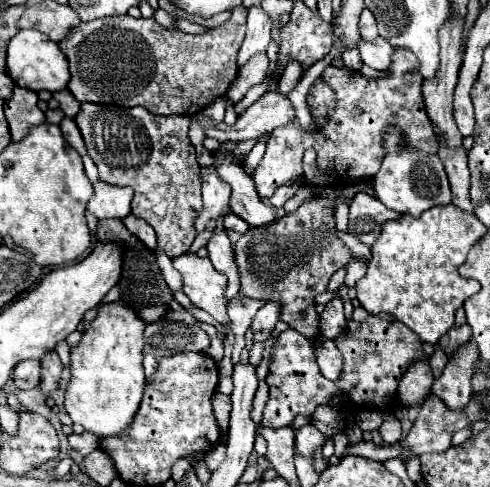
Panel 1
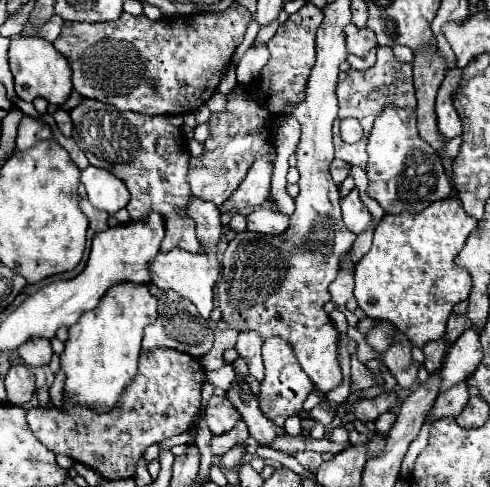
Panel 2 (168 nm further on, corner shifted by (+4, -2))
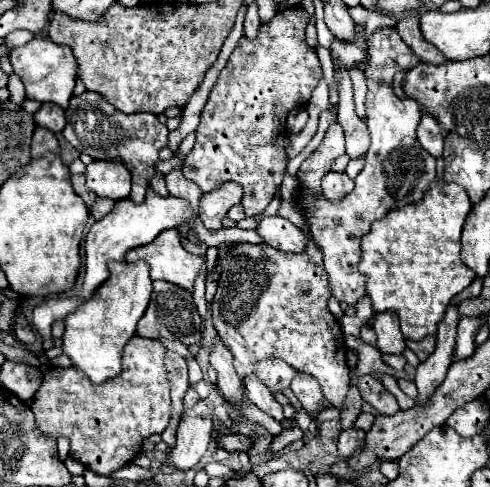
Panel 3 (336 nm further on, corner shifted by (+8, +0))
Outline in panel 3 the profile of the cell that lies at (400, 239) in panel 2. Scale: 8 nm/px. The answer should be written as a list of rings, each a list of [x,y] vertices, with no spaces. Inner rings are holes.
[[[434,181],[428,187],[428,193],[418,203],[412,203],[404,209],[392,209],[386,217],[372,225],[372,231],[362,237],[362,259],[358,269],[368,277],[366,293],[370,295],[374,309],[382,311],[398,311],[400,327],[406,339],[420,341],[426,335],[434,335],[438,323],[444,319],[444,311],[450,305],[452,297],[458,295],[474,281],[472,269],[468,269],[460,259],[460,235],[462,225],[466,221],[468,211],[472,209],[468,193],[456,185],[446,181]]]

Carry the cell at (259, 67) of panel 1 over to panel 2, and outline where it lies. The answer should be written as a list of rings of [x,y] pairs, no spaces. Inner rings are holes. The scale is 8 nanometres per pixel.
[[[272,21],[272,23],[266,25],[266,27],[260,27],[254,43],[256,43],[256,45],[266,45],[266,43],[272,39],[272,35],[276,33],[276,29],[278,29],[278,21]]]

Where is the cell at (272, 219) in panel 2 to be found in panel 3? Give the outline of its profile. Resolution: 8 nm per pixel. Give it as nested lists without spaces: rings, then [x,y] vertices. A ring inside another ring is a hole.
[[[266,217],[256,229],[260,237],[272,245],[274,249],[286,251],[286,253],[304,253],[304,247],[308,245],[308,233],[292,225],[290,221],[282,217]]]

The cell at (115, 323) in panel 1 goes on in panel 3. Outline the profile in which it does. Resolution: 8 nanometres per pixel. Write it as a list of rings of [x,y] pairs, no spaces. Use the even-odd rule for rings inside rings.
[[[112,261],[112,265],[108,265],[108,271],[108,281],[104,281],[104,285],[100,285],[100,289],[92,293],[88,301],[82,301],[74,313],[66,315],[66,331],[62,337],[62,349],[72,359],[72,365],[82,369],[98,385],[122,371],[122,349],[134,337],[136,323],[144,315],[152,295],[148,263]]]

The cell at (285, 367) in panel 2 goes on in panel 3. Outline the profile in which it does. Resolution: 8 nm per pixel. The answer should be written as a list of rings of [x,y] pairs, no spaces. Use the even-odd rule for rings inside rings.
[[[262,359],[256,363],[254,375],[262,379],[262,383],[272,393],[282,393],[284,389],[290,387],[290,381],[296,375],[296,371],[288,367],[288,363],[284,363],[282,359]]]

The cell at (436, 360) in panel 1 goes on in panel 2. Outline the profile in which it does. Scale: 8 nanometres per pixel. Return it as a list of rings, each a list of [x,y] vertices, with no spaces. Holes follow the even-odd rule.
[[[444,339],[440,341],[432,341],[432,343],[426,343],[422,347],[424,355],[426,355],[426,361],[424,361],[424,367],[428,373],[436,373],[438,367],[442,365],[442,359],[444,359],[444,353],[446,353],[446,343]]]

